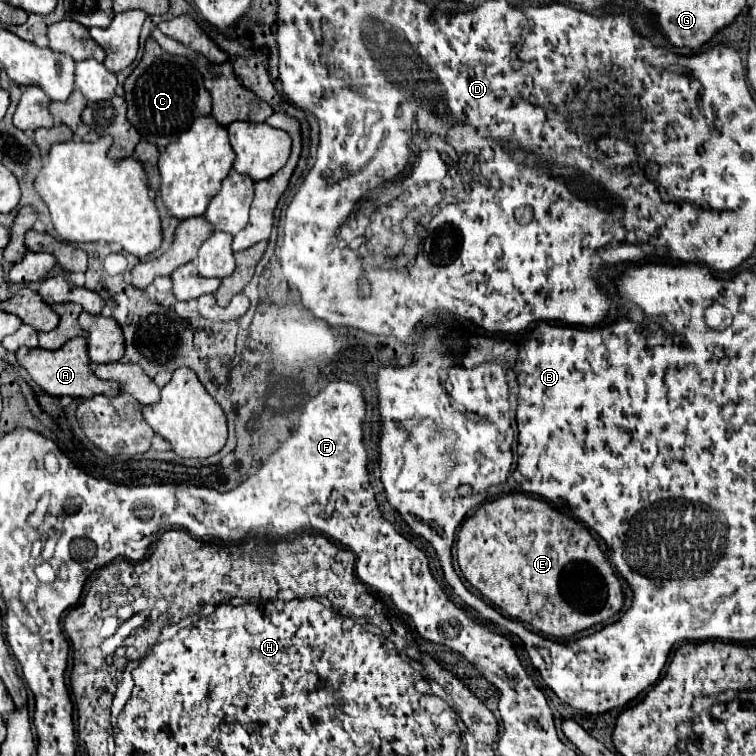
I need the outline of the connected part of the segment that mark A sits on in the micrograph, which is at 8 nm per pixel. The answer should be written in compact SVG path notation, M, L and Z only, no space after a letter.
M74 338L68 340L62 348L58 350L42 350L42 348L20 348L16 352L16 360L20 366L24 366L28 370L28 374L32 376L32 380L50 396L62 398L62 396L70 396L70 398L90 398L96 394L106 394L108 397L116 396L120 392L118 383L104 384L102 380L94 378L88 356L86 356L86 338Z

